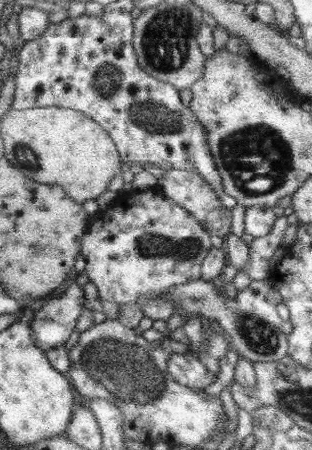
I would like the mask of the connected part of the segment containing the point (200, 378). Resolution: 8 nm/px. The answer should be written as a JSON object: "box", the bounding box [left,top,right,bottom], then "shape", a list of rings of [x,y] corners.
{"box":[169,353,214,389],"shape":[[[177,353],[169,361],[170,373],[178,382],[191,388],[204,389],[214,383],[208,367],[191,353]]]}

